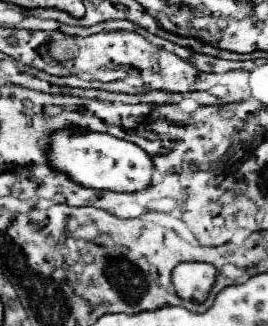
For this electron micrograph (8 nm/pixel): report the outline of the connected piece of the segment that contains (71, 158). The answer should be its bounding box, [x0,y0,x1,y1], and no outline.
[47,126,153,192]

